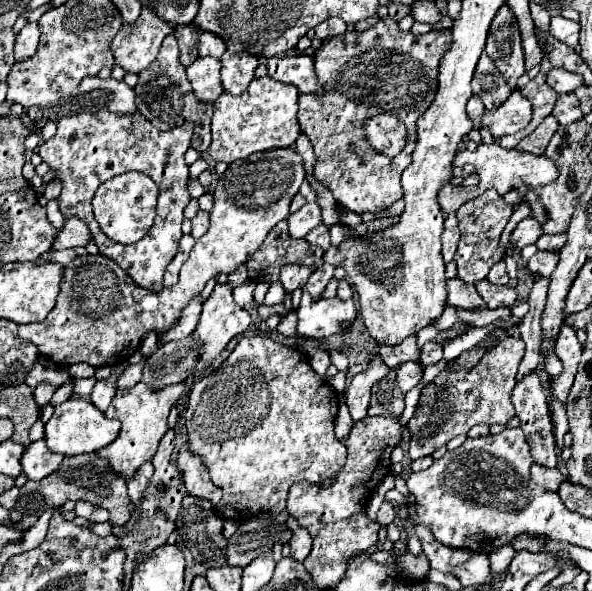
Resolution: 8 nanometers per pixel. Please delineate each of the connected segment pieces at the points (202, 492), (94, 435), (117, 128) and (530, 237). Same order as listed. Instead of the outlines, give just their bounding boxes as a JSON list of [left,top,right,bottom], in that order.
[[178,444,222,506],[46,398,120,456],[38,112,194,290],[510,218,544,248]]

